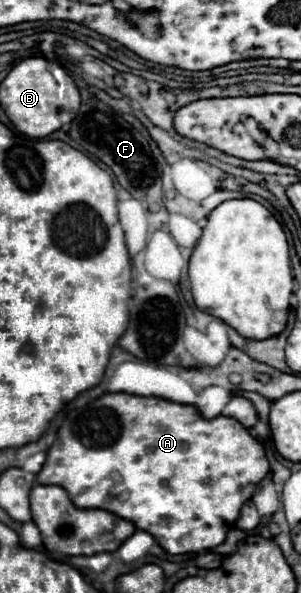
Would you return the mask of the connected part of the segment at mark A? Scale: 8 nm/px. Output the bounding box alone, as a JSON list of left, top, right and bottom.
[37,393,269,555]

